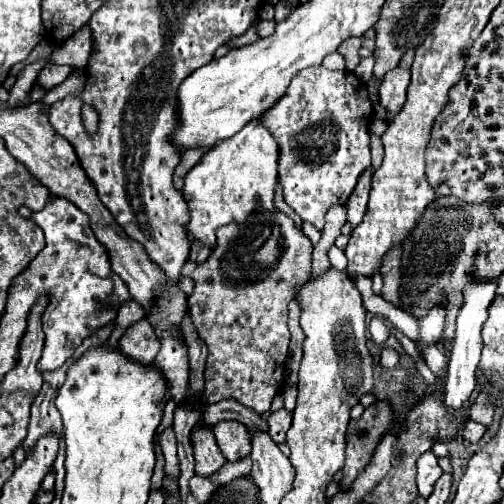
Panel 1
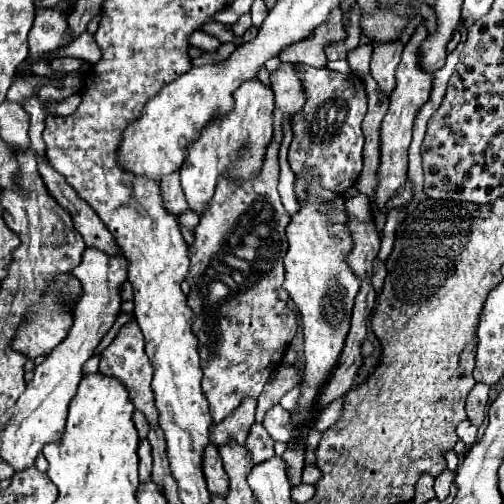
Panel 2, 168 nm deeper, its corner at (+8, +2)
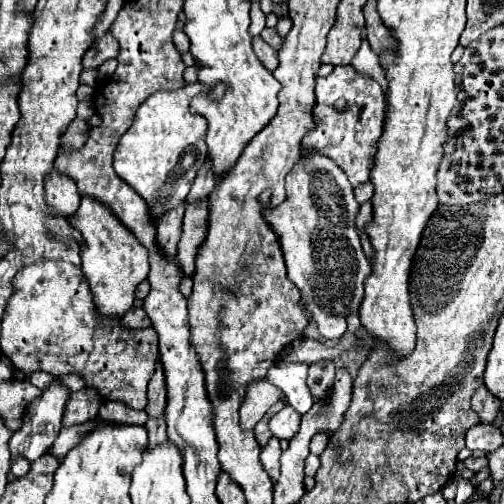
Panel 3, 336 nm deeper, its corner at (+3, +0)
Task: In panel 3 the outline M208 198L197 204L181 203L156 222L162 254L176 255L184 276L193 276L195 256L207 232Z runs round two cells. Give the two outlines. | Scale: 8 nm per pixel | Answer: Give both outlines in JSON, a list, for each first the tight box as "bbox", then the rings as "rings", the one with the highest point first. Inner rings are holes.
[{"bbox":[176,198,208,277],"rings":[[[208,198],[197,204],[185,204],[185,206],[182,234],[176,256],[184,276],[192,277],[195,272],[195,256],[206,237]]]},{"bbox":[156,203,185,254],"rings":[[[181,203],[174,210],[164,213],[161,220],[156,222],[157,244],[161,248],[162,254],[177,254],[185,209],[185,203]]]}]

